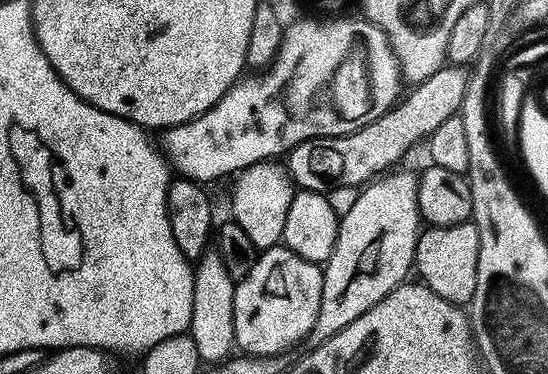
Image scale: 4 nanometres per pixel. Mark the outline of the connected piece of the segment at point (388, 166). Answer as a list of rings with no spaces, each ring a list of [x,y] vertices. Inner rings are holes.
[[[445,64],[435,72],[433,76],[414,85],[408,94],[406,91],[405,97],[396,102],[392,109],[386,110],[381,117],[373,120],[368,126],[363,127],[363,129],[355,130],[351,134],[342,134],[336,138],[310,138],[301,144],[297,144],[285,158],[285,169],[287,173],[290,174],[292,183],[294,183],[299,190],[326,192],[339,185],[353,185],[359,188],[388,173],[392,168],[398,167],[400,163],[402,163],[399,161],[401,161],[419,141],[422,140],[423,142],[429,139],[431,134],[437,130],[445,120],[458,115],[469,78],[470,71],[468,67]]]

